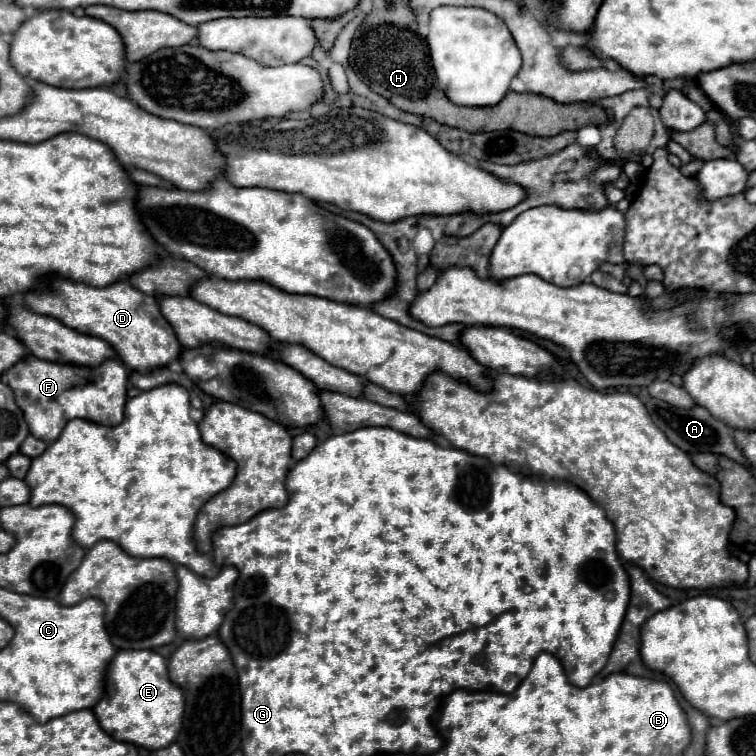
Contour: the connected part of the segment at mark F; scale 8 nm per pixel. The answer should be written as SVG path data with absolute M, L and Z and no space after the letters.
M27 355L5 373L7 385L15 393L17 405L27 417L31 435L53 443L71 419L87 419L101 425L119 425L127 401L127 369L119 359L105 359L97 367L43 361Z

